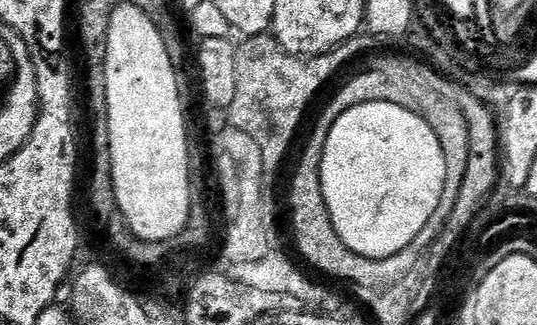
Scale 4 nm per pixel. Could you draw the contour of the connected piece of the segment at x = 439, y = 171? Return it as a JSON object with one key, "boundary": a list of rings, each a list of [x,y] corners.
{"boundary":[[[360,104],[332,124],[324,144],[322,191],[330,219],[348,249],[365,258],[396,256],[424,233],[447,193],[445,175],[444,148],[440,148],[436,132],[432,132],[421,113],[414,114],[405,105]]]}

